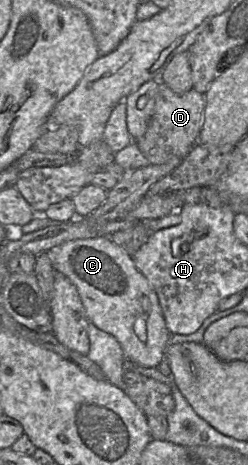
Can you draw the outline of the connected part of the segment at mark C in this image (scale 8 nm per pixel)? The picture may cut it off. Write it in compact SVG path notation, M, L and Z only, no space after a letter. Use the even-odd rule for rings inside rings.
M109 237L72 240L46 252L56 272L64 274L76 287L90 323L114 336L126 360L148 368L157 368L169 345L169 332L158 296L146 277L136 268L133 256L117 246Z

